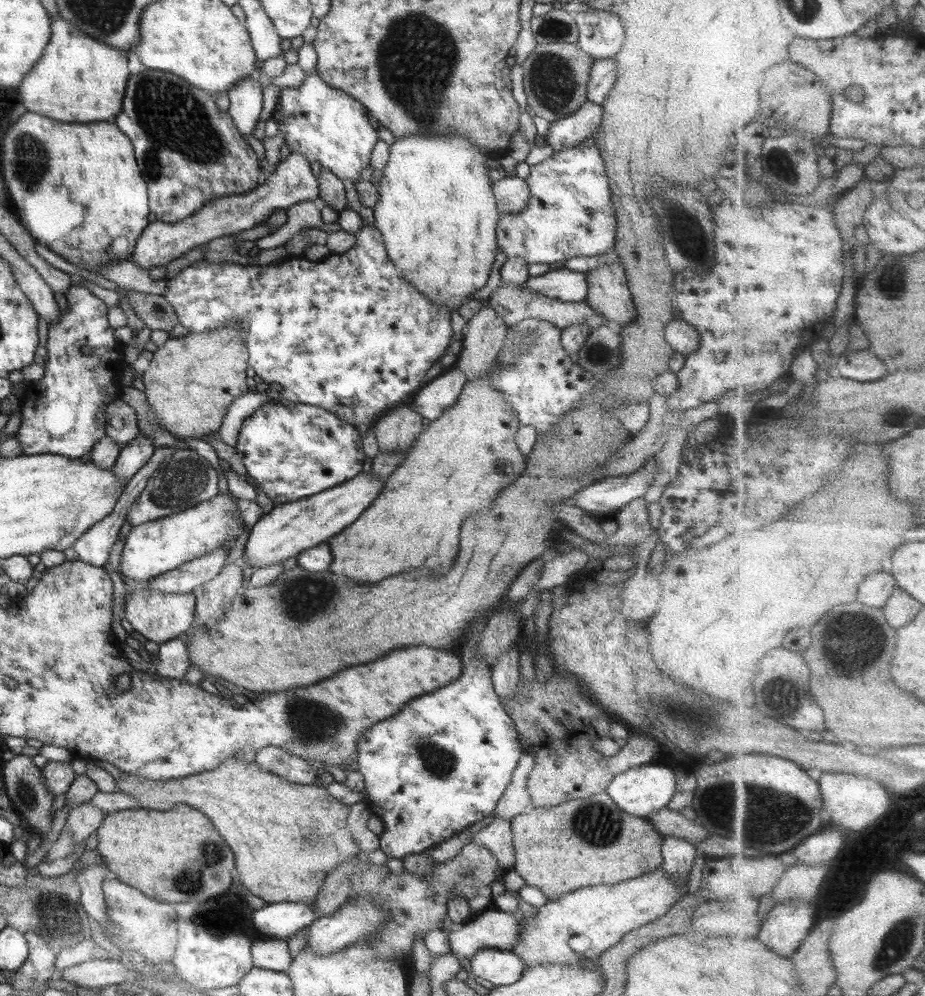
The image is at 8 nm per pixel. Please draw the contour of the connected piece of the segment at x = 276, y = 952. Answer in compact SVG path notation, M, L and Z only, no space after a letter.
M254 935L251 944L254 967L286 973L292 964L292 954L288 942L268 940Z

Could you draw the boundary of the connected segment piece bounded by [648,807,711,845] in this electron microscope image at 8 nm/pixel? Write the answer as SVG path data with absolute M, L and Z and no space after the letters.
M668 807L662 808L648 818L655 830L663 837L684 838L690 844L696 845L696 842L706 840L711 836L709 830L698 821L688 820L686 816L682 816L678 811L669 809Z

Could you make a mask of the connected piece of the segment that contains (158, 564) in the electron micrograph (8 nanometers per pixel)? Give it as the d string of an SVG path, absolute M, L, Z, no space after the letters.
M231 493L216 494L210 500L172 516L132 527L121 553L119 573L125 580L152 580L178 568L180 564L204 556L204 553L215 552L216 548L230 550L233 546L231 542L236 541L246 527L236 498Z

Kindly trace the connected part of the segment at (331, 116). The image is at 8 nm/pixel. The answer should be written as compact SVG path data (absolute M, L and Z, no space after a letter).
M317 73L310 74L310 76L306 74L301 86L286 87L280 92L281 95L273 116L278 124L278 130L284 133L285 145L290 152L300 153L302 157L306 157L310 161L310 164L317 160L321 168L327 168L342 180L346 178L353 182L361 180L361 170L370 165L371 152L378 142L379 136L376 128L370 124L360 102L340 89L326 84Z

